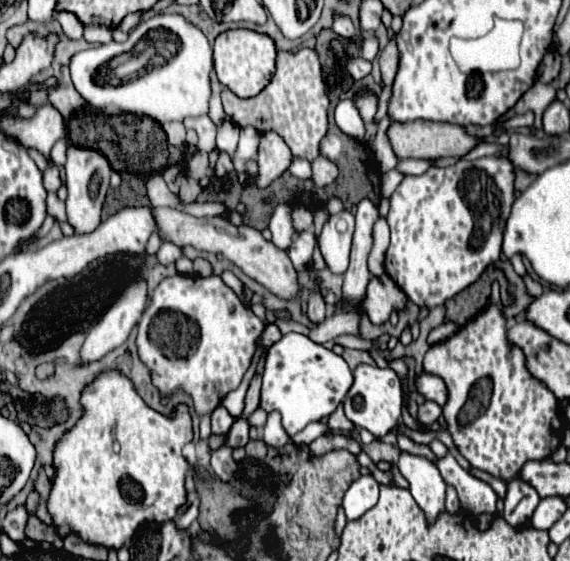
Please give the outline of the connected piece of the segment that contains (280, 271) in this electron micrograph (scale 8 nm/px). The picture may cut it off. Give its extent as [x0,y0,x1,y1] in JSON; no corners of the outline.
[153,207,297,299]

